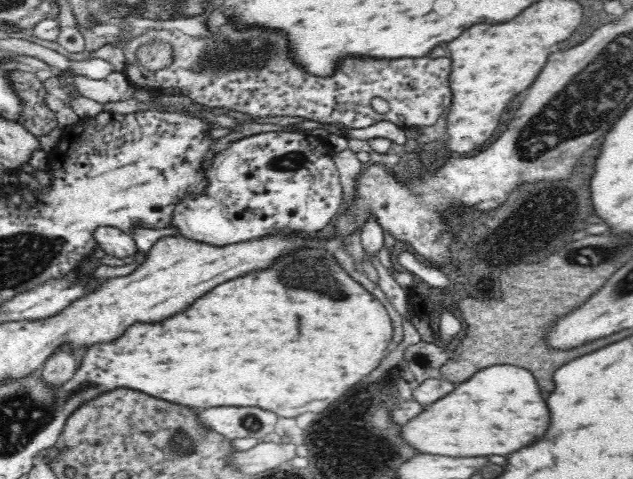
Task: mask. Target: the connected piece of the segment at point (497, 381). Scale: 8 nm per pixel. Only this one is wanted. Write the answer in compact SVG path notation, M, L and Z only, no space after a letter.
M497 364L455 384L455 388L423 408L401 426L401 438L417 454L487 456L511 454L539 438L549 422L547 406L539 396L533 376L519 366Z

